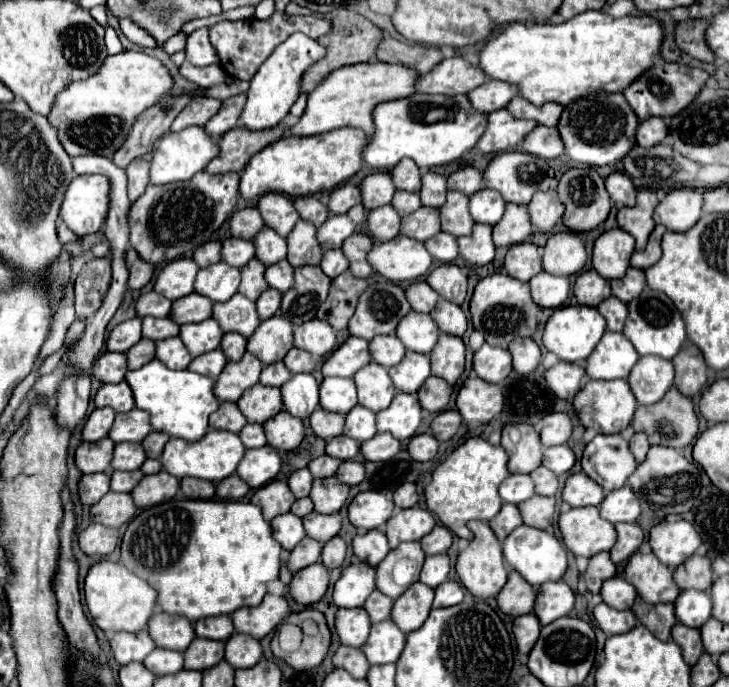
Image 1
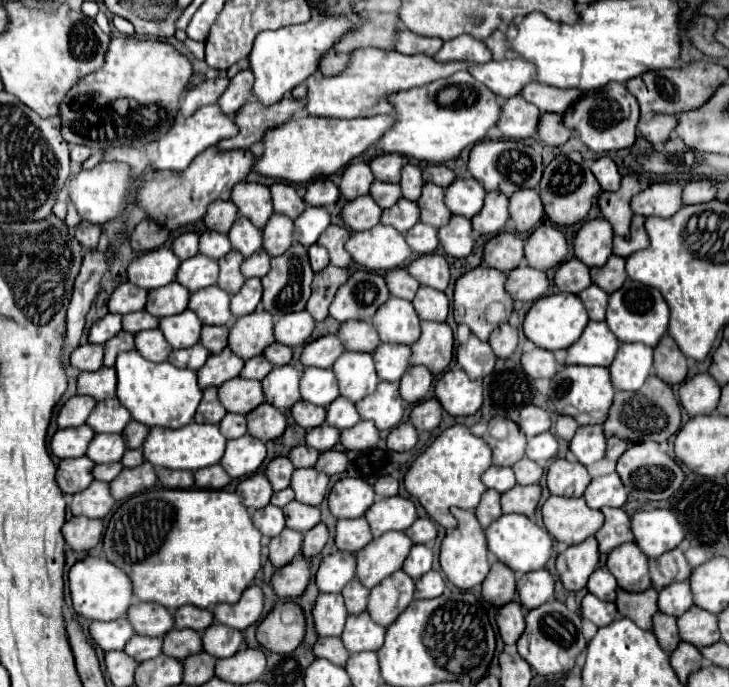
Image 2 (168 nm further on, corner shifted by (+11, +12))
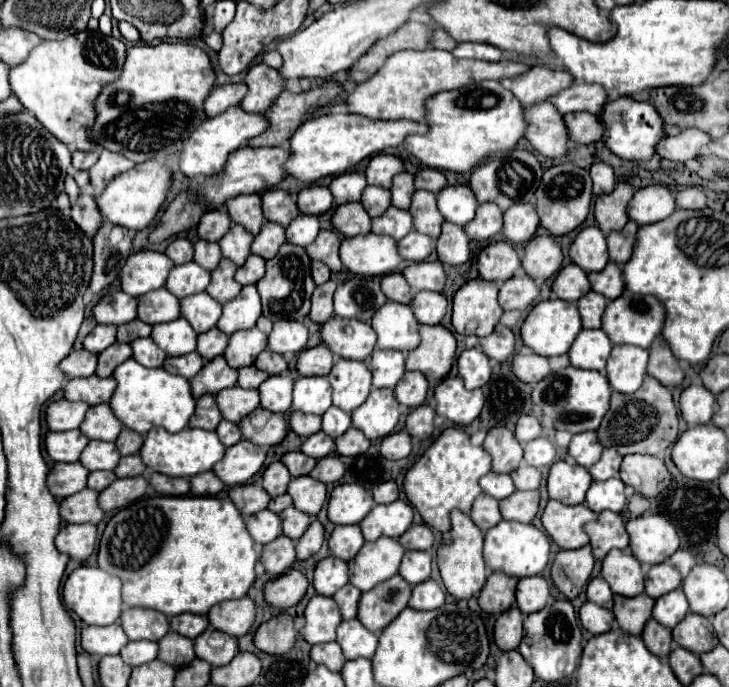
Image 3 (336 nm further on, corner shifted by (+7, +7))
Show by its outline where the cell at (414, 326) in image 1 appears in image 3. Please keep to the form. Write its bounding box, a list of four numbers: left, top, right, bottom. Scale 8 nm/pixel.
[372,301,420,351]

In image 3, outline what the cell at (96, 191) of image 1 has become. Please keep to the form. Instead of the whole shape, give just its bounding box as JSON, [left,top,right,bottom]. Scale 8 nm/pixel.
[96,161,172,231]

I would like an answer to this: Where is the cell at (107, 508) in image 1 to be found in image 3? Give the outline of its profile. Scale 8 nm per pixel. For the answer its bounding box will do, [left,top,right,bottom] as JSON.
[60,489,104,523]

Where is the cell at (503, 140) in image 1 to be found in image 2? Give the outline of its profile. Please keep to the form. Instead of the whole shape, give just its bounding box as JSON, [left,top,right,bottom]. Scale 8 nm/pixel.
[496,96,540,140]

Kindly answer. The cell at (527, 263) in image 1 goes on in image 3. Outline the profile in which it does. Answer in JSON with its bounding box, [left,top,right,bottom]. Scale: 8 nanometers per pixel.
[476,241,520,283]

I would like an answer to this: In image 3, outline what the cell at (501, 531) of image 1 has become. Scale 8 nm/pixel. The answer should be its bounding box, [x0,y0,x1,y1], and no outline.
[470,493,502,533]

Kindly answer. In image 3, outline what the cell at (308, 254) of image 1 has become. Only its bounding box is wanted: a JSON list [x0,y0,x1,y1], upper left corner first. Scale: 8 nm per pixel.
[250,221,286,259]

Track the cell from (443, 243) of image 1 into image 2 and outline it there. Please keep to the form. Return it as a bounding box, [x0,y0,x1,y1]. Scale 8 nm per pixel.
[406,222,438,256]

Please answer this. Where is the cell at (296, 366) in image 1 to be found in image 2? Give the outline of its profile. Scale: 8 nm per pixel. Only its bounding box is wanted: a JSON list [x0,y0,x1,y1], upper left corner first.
[264,342,292,366]

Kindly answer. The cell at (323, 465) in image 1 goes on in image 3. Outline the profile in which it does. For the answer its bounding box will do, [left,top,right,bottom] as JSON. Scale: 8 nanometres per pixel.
[280,451,316,477]

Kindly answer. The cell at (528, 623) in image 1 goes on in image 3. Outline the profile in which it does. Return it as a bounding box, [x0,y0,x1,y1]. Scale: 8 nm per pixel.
[494,607,522,651]

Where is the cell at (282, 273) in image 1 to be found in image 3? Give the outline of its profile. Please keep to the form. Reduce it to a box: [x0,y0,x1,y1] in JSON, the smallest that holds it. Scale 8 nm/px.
[236,255,266,285]

